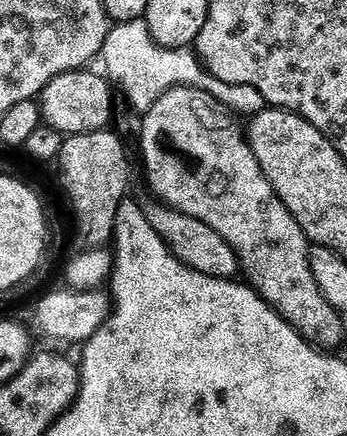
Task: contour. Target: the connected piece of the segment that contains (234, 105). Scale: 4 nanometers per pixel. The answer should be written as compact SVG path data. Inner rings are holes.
M147 20L138 21L122 21L113 24L109 28L104 47L102 50L102 62L104 61L103 72L106 74L107 80L111 82L117 90L124 92L124 97L137 109L140 115L148 113L150 107L154 107L154 103L158 103L158 99L162 99L162 95L166 95L172 89L198 89L203 93L208 93L221 106L227 107L233 114L248 113L247 115L255 115L261 113L266 108L264 96L258 91L254 91L254 87L246 87L245 85L227 85L222 83L218 78L211 77L207 69L200 64L199 57L191 48L187 49L167 49L162 47L150 35Z

